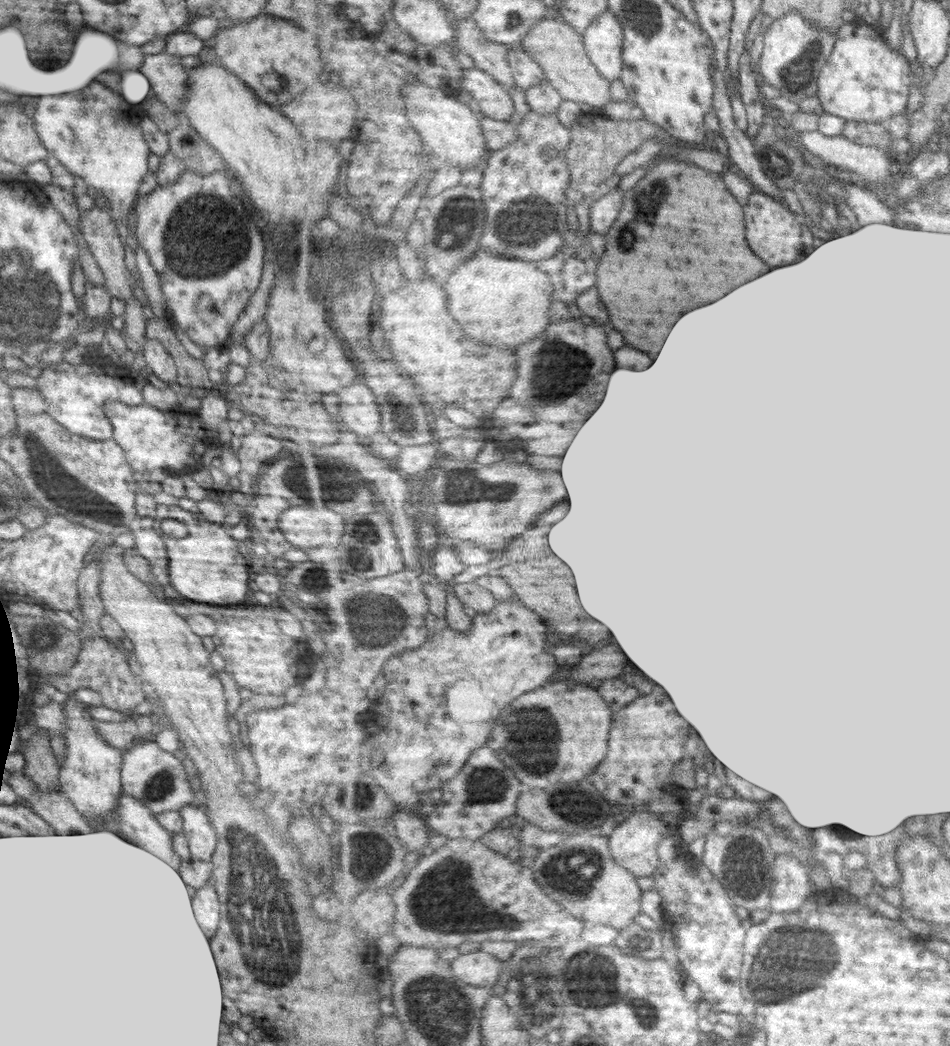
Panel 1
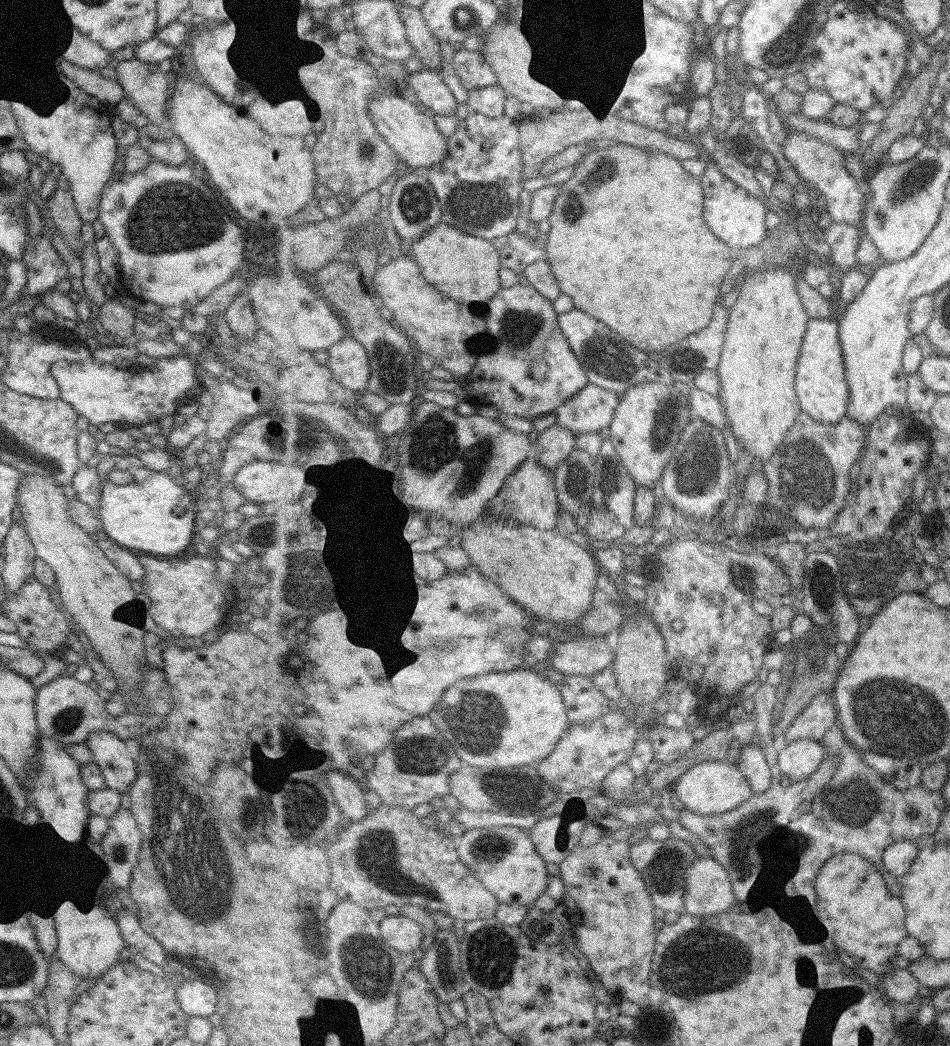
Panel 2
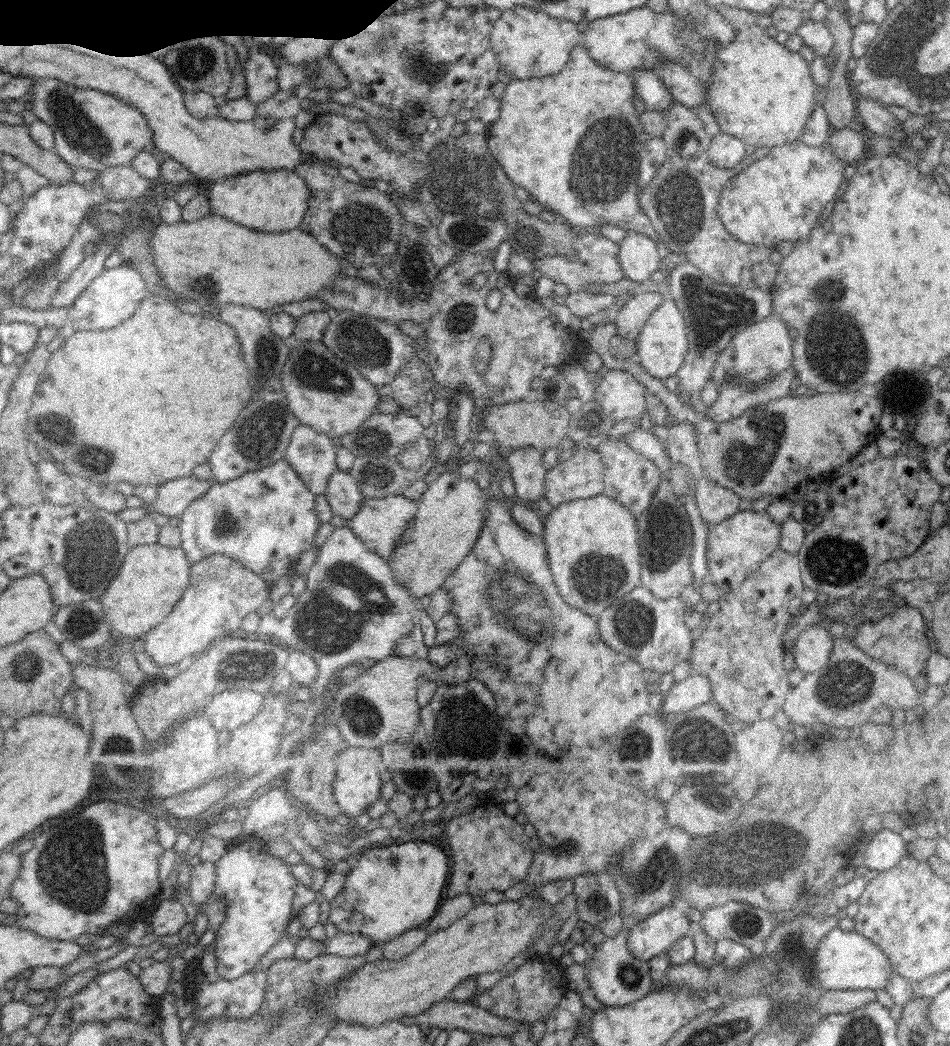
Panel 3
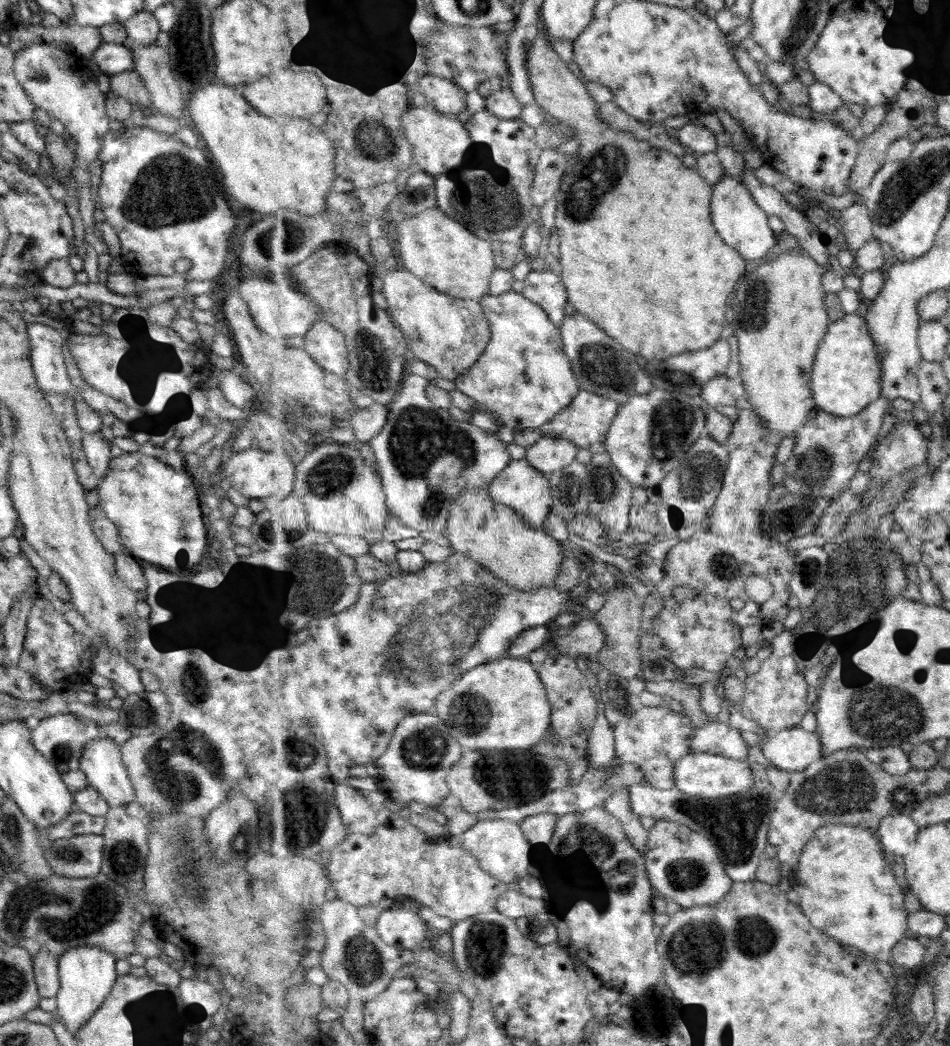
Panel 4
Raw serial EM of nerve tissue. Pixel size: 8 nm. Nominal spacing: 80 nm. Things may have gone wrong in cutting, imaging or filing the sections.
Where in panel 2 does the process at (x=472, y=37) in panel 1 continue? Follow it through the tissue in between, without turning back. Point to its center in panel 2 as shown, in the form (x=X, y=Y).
(x=427, y=47)

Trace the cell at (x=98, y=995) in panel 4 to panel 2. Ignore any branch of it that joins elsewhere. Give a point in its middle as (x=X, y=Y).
(x=88, y=941)

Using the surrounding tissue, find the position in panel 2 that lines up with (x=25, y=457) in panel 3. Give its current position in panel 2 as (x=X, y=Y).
(x=573, y=139)

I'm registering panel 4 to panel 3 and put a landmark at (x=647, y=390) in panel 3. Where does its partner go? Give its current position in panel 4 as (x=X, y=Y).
(x=654, y=759)

